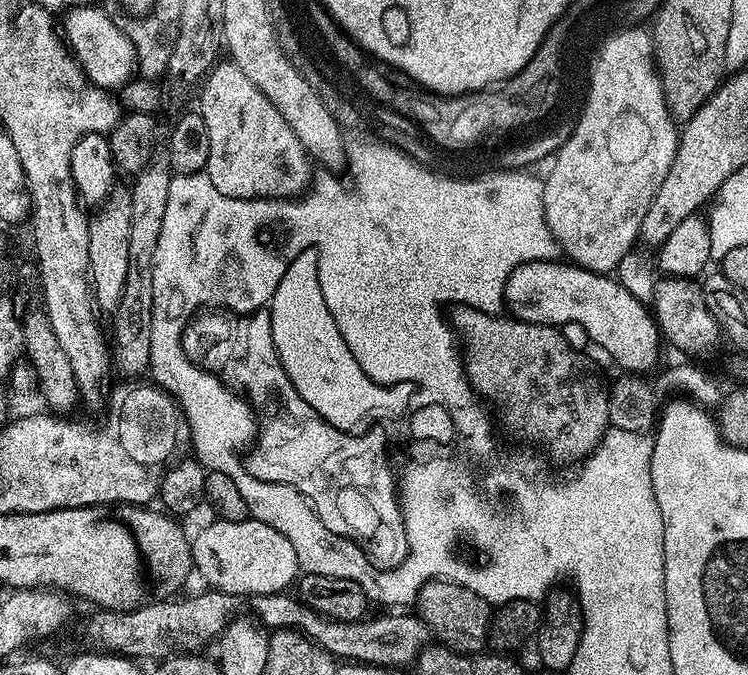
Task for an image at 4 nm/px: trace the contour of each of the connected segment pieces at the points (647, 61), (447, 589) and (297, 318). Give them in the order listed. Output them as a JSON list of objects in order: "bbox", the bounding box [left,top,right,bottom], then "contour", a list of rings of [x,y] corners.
[{"bbox":[544,26,678,274],"contour":[[[633,26],[627,35],[620,36],[604,48],[596,68],[587,115],[579,132],[564,148],[547,188],[548,213],[544,220],[559,251],[565,252],[571,263],[601,274],[619,269],[622,258],[633,251],[632,243],[637,243],[642,218],[646,218],[646,210],[650,210],[650,202],[654,202],[654,194],[658,194],[658,186],[662,186],[666,179],[676,153],[678,124],[669,115],[664,102],[664,92],[654,69],[651,37],[642,30]]]},{"bbox":[414,578,493,652],"contour":[[[439,578],[427,580],[416,595],[414,608],[429,633],[445,648],[453,648],[456,652],[478,652],[489,643],[493,609],[467,583]]]},{"bbox":[274,242,410,424],"contour":[[[312,242],[312,246],[300,254],[294,264],[288,270],[282,270],[276,284],[274,284],[274,342],[278,350],[278,360],[284,362],[284,374],[290,378],[294,390],[298,390],[300,397],[308,402],[321,417],[331,418],[332,421],[348,424],[353,416],[366,412],[370,408],[384,408],[399,412],[406,404],[406,394],[410,394],[408,386],[396,386],[388,392],[368,384],[368,380],[362,376],[358,366],[352,362],[348,350],[344,348],[340,336],[336,334],[336,328],[326,312],[330,304],[326,304],[322,280],[320,280],[320,246],[318,242]]]}]

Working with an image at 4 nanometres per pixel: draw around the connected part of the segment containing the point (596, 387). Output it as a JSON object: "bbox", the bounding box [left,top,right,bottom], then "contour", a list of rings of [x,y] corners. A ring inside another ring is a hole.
{"bbox":[450,304,610,464],"contour":[[[470,304],[455,305],[451,312],[450,327],[455,339],[462,343],[464,375],[472,377],[472,388],[485,392],[482,395],[483,400],[492,395],[488,404],[494,407],[505,407],[504,398],[517,398],[522,402],[518,408],[522,412],[528,408],[526,426],[530,434],[548,439],[547,455],[551,459],[556,459],[560,464],[572,464],[575,460],[586,461],[610,427],[606,380],[604,384],[595,362],[588,357],[589,353],[570,346],[561,329],[551,324],[530,324],[526,320],[509,318],[507,315],[504,317],[504,314],[485,312],[483,307]]]}

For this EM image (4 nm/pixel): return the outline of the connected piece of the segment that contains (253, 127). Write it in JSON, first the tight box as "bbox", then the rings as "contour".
{"bbox":[198,63,313,200],"contour":[[[217,63],[204,83],[206,84],[200,92],[198,111],[206,122],[206,134],[210,134],[210,158],[206,169],[210,182],[214,182],[216,189],[226,194],[226,198],[291,200],[299,197],[313,179],[313,165],[302,142],[298,142],[294,130],[290,130],[286,118],[278,114],[278,110],[262,94],[262,90],[258,90],[258,86],[254,86],[254,82],[250,82],[250,78],[246,78],[246,74],[242,74],[242,70],[238,70],[234,63]]]}

